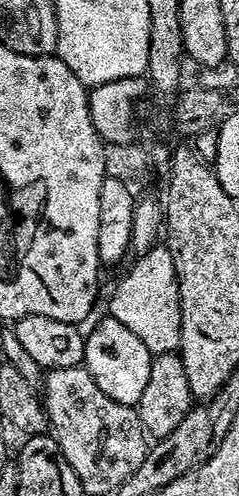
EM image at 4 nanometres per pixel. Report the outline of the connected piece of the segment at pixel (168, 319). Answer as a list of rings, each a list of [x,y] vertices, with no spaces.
[[[154,245],[144,252],[141,259],[129,271],[125,283],[121,284],[109,303],[108,314],[117,319],[154,355],[176,352],[181,334],[181,312],[177,297],[177,274],[169,257],[168,246]]]

